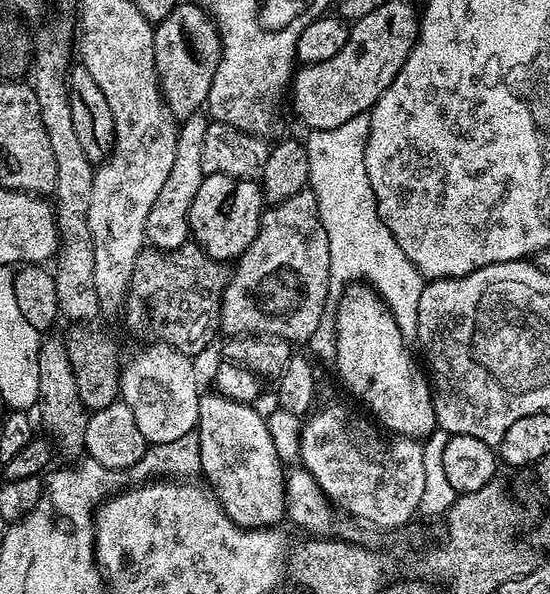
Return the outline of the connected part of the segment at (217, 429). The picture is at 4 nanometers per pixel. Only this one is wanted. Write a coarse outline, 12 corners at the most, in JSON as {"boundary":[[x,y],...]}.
{"boundary":[[200,394],[201,475],[238,527],[284,522],[285,464],[249,403]]}

